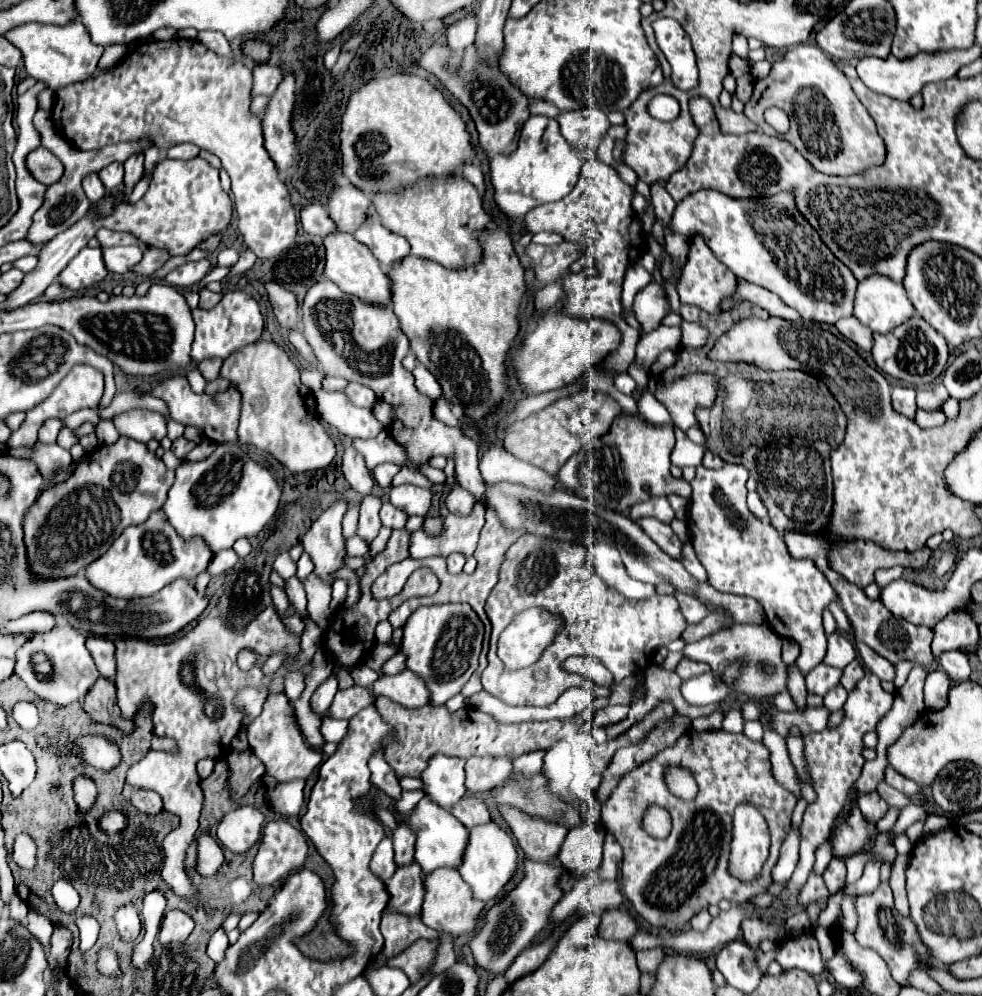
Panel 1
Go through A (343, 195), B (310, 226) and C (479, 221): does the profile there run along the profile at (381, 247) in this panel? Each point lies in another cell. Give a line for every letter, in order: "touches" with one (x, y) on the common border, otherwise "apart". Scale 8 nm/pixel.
A: touches (364, 222)
B: apart
C: touches (392, 231)

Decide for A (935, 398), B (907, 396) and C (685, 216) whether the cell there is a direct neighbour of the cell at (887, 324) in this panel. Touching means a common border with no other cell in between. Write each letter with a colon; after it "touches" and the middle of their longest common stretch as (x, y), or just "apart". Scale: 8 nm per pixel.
A: apart
B: apart
C: touches (854, 298)

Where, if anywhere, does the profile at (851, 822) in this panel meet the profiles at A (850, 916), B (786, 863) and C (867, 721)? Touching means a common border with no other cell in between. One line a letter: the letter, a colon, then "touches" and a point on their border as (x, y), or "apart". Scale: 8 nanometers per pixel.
A: apart
B: apart
C: touches (831, 827)

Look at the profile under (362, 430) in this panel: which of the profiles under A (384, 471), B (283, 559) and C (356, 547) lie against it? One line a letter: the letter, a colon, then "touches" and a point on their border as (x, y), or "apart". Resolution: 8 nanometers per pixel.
A: apart
B: apart
C: apart

